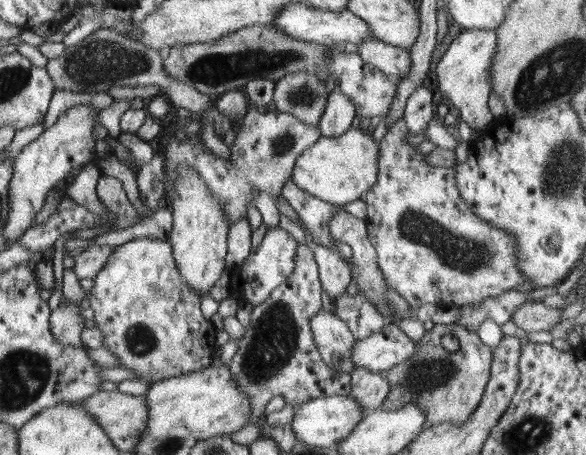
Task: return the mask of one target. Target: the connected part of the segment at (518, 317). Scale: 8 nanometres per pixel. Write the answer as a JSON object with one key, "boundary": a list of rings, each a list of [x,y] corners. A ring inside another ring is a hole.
{"boundary":[[[532,301],[518,306],[512,312],[511,320],[516,327],[520,327],[527,333],[544,332],[562,322],[563,312],[564,310],[561,308],[553,308],[552,304],[551,307],[548,307],[542,301]]]}

